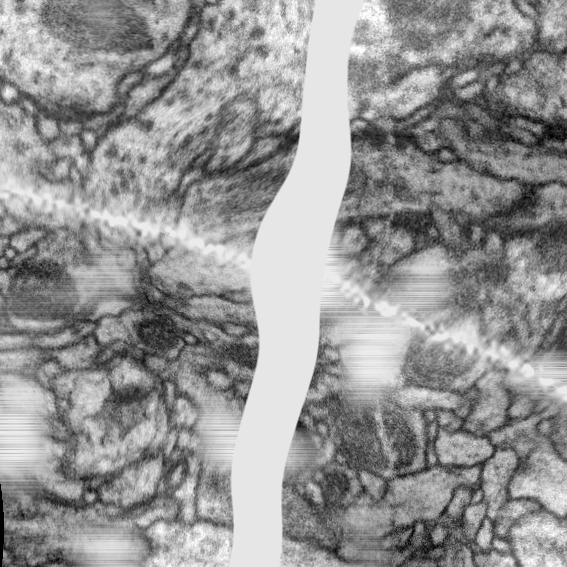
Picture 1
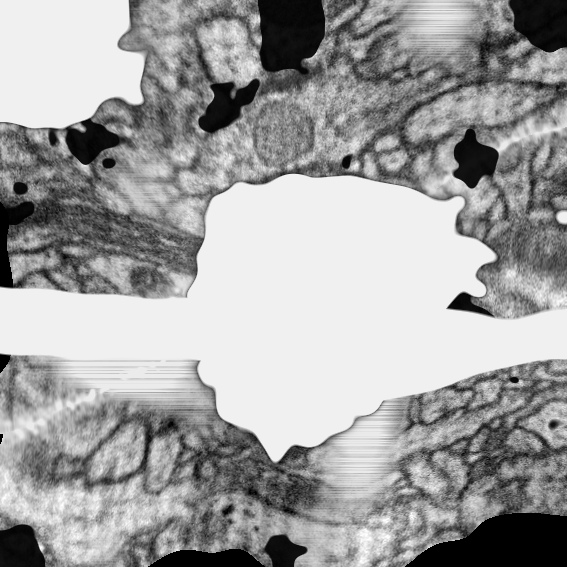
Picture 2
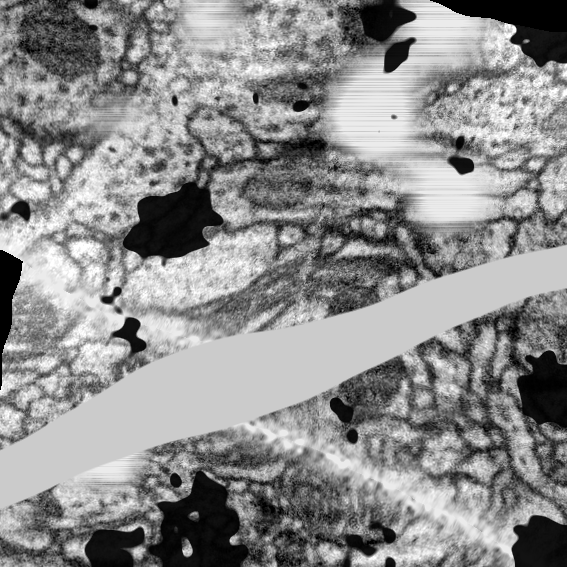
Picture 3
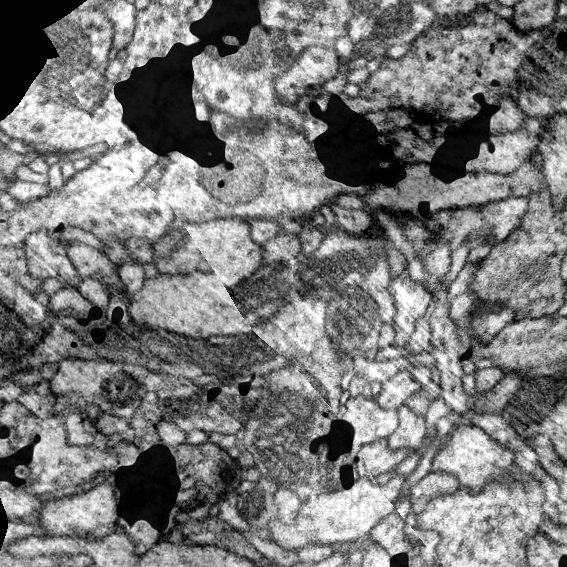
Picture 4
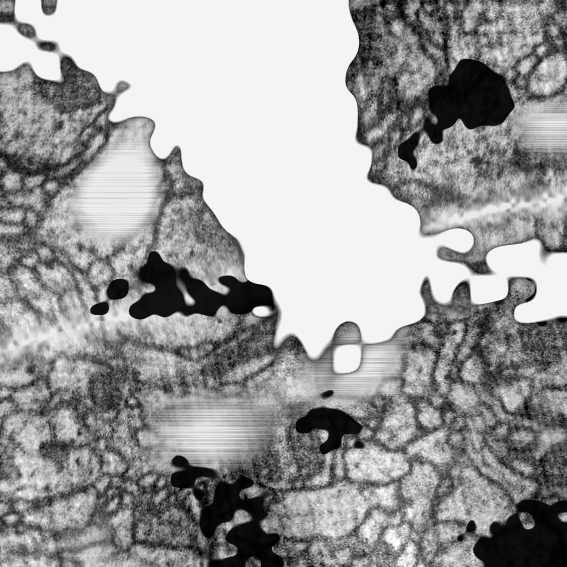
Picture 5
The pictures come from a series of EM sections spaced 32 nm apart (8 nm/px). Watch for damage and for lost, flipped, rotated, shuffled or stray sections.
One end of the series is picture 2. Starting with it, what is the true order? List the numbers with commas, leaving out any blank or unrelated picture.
2, 4, 3, 5, 1

